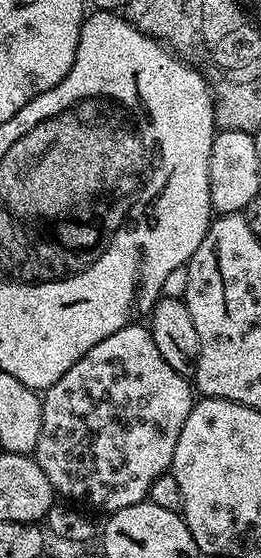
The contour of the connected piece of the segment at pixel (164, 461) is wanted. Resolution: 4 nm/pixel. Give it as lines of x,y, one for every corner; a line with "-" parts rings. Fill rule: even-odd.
135,322
124,326
124,330
116,330
116,334
108,334
104,342
96,342
60,382
45,389
40,442
36,442
32,455
63,501
87,509
99,508
102,514
124,510
124,506
143,503
150,495
152,482
170,471
176,438
180,438
184,418
188,418
195,403
191,381
164,362
149,327

